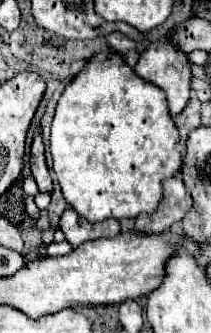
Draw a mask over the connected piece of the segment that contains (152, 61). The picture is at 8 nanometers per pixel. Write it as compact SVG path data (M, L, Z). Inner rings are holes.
M163 35L159 41L151 43L151 45L139 55L139 61L137 61L137 65L135 65L135 73L137 73L141 79L145 79L145 81L149 81L149 83L153 83L153 85L157 85L157 87L161 87L161 89L167 93L167 103L169 103L171 115L177 115L177 113L181 113L181 111L185 109L185 105L187 105L187 101L189 101L189 97L191 97L191 79L193 79L193 75L191 75L191 61L189 61L187 53L183 53L183 51L169 39L169 35Z

